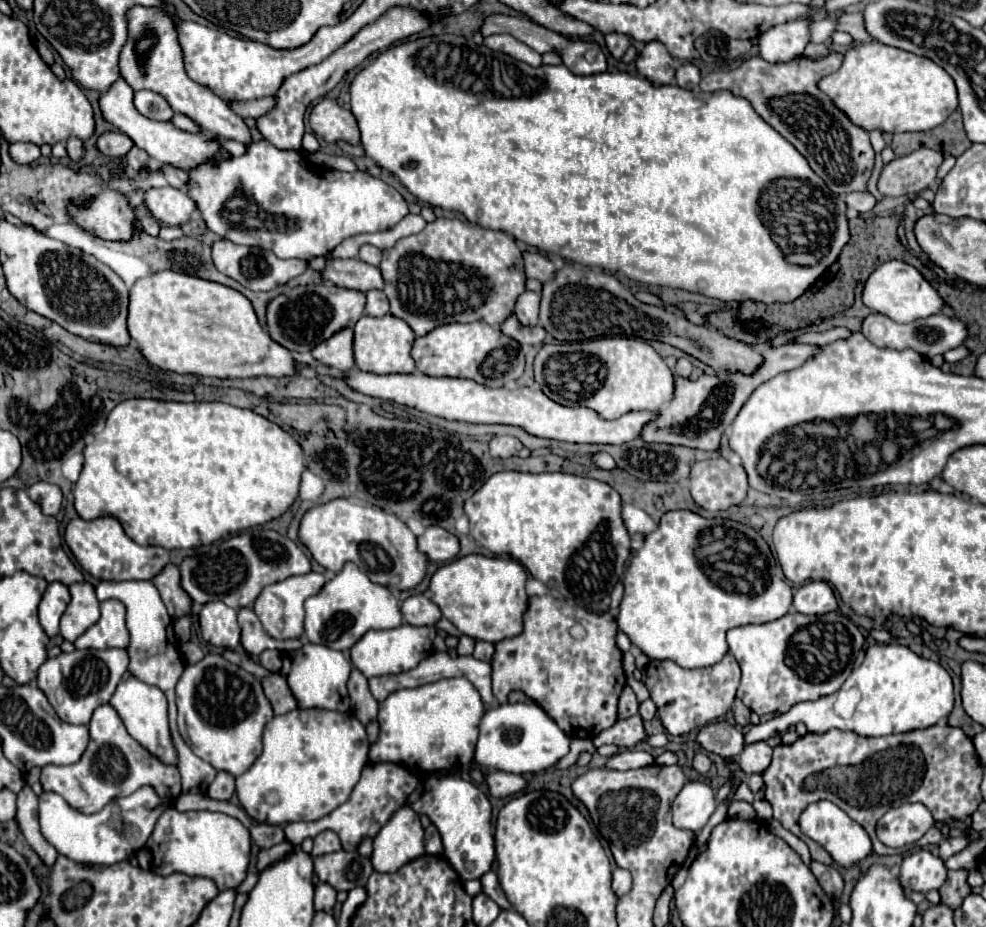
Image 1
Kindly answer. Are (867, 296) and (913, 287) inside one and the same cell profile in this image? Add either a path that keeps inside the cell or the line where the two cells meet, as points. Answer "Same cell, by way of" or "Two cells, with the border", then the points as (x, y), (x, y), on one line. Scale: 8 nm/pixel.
Same cell, by way of (891, 289)

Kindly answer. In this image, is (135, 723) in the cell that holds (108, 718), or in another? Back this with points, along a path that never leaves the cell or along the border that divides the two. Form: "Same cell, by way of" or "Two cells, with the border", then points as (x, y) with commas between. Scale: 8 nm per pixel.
Two cells, with the border (109, 703), (121, 717), (127, 732), (149, 754), (158, 758), (163, 764), (177, 767)

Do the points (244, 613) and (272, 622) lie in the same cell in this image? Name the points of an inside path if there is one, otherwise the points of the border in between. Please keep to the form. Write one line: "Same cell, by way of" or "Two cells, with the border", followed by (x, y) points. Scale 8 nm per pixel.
Two cells, with the border (252, 607), (267, 634), (270, 634), (273, 638), (278, 638), (279, 640), (301, 639)

